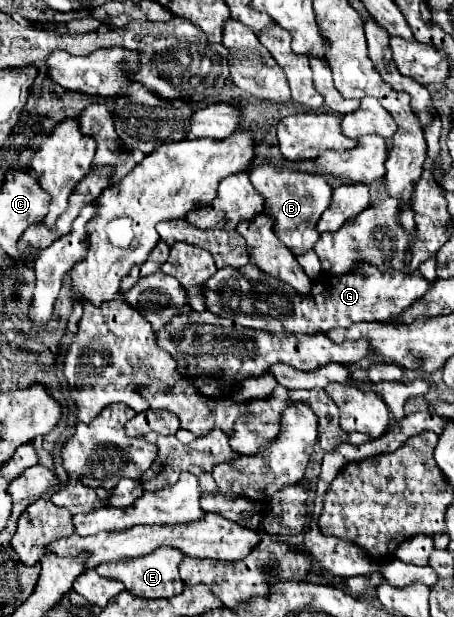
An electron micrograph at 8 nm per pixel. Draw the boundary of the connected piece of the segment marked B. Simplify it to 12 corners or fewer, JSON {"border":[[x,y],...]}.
{"border":[[255,166],[249,178],[265,198],[275,236],[309,252],[315,224],[331,204],[321,174]]}

